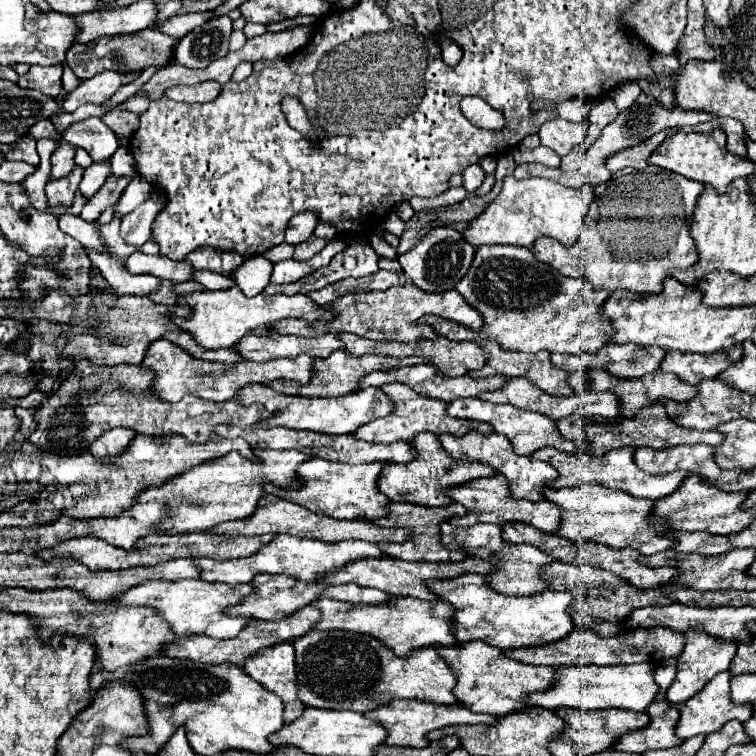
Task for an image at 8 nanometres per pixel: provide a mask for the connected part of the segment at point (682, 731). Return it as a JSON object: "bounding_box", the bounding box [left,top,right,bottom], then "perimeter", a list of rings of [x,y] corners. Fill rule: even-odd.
{"bounding_box":[676,671,754,739],"perimeter":[[[722,671],[718,673],[698,695],[694,695],[694,699],[688,699],[686,703],[680,703],[678,705],[678,711],[680,711],[680,721],[676,725],[676,735],[682,737],[682,739],[690,739],[694,735],[708,735],[708,733],[714,733],[718,731],[726,721],[732,721],[732,719],[738,719],[738,721],[746,721],[750,719],[752,711],[754,711],[754,705],[746,705],[746,703],[734,703],[730,699],[730,681],[732,681],[732,673],[730,671]]]}

